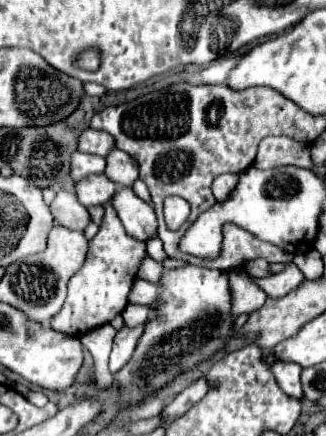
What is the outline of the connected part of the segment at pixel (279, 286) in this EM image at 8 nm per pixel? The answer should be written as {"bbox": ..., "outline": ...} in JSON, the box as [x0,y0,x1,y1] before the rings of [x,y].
{"bbox":[258,264,304,298],"outline":[[[288,264],[284,272],[274,274],[274,278],[262,278],[262,282],[258,282],[258,286],[262,286],[262,290],[266,290],[266,294],[270,298],[282,298],[288,292],[296,290],[302,282],[304,282],[304,274],[298,270],[298,266]]]}

